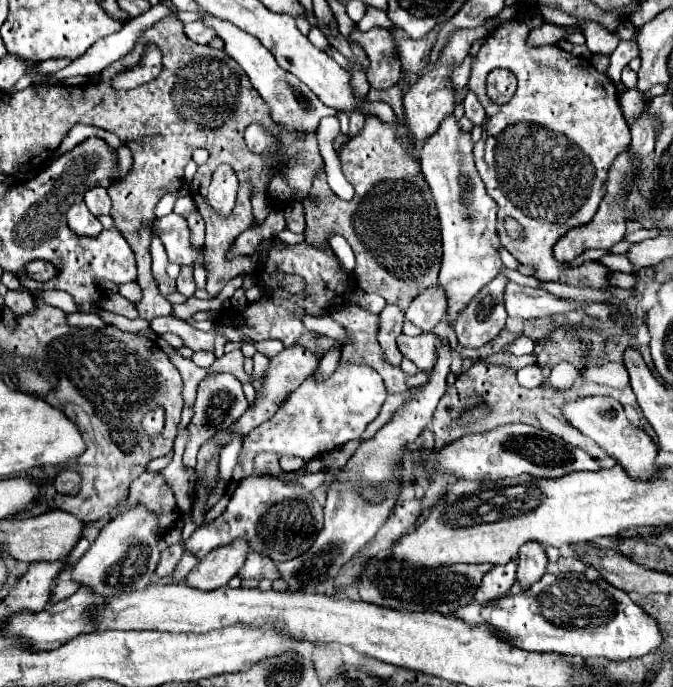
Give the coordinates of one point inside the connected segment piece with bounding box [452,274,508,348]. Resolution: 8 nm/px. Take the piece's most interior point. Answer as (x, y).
(485, 316)

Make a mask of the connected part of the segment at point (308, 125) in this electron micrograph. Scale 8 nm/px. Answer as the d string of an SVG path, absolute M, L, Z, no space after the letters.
M204 14L200 18L208 28L212 28L216 32L218 38L224 40L224 50L226 54L230 54L240 66L242 70L246 72L246 76L250 78L252 86L260 92L260 96L264 98L264 102L270 106L270 112L272 112L272 118L288 128L294 128L294 130L300 130L300 132L316 132L318 128L318 122L324 118L324 116L330 116L330 114L336 114L336 108L330 108L326 106L324 102L320 102L320 98L306 86L302 84L296 76L288 74L286 70L280 70L278 62L272 58L272 52L266 50L256 38L248 36L244 30L236 28L234 24L230 22L222 22L218 18L214 18L212 14Z

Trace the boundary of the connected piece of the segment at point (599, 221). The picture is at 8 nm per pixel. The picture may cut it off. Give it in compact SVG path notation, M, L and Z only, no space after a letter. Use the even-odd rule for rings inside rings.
M626 150L626 154L620 154L620 158L612 164L612 170L610 170L608 182L606 182L608 192L606 192L606 196L604 196L604 200L602 200L602 204L600 204L600 210L596 212L594 220L592 220L590 224L584 224L582 228L580 228L580 226L578 226L578 228L572 228L566 236L562 236L562 238L554 244L552 254L554 254L554 258L556 258L558 262L572 262L576 256L580 256L580 254L582 254L584 250L588 250L588 248L604 248L604 250L608 250L608 248L612 248L616 242L620 242L620 240L624 238L624 234L626 234L626 224L628 224L630 214L628 214L626 208L624 208L624 206L626 206L624 194L620 194L620 174L624 174L624 170L628 170L626 166L628 166L628 150Z

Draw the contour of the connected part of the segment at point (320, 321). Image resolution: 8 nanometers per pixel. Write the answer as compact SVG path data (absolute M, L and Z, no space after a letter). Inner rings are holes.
M306 316L304 318L304 324L308 330L316 330L318 334L324 334L324 336L332 336L336 340L340 340L342 344L348 344L348 334L346 334L346 328L340 326L336 320L332 320L330 316L322 316L322 318L314 318L314 316Z

